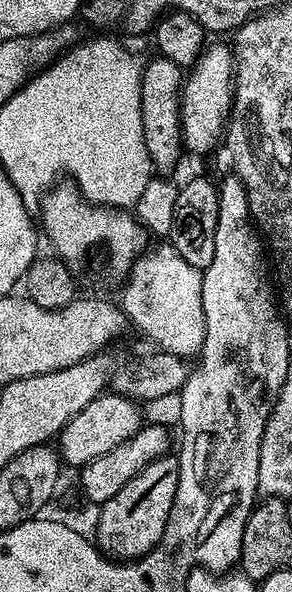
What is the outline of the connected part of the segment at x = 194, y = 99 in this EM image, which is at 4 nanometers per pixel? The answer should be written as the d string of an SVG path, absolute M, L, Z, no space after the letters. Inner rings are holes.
M207 43L198 59L194 61L180 88L180 111L182 114L182 139L187 153L210 152L214 143L223 139L230 119L230 108L234 105L234 53L231 45Z

